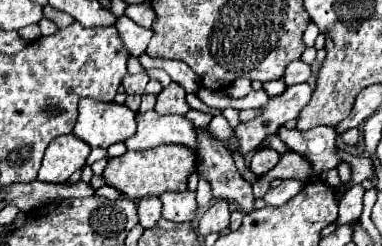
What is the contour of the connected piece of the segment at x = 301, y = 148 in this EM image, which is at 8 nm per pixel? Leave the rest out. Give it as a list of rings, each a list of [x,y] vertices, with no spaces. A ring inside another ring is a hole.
[[[318,126],[308,131],[288,131],[282,127],[278,131],[278,137],[292,151],[306,157],[318,175],[342,163],[342,157],[336,147],[336,131],[333,127]]]

